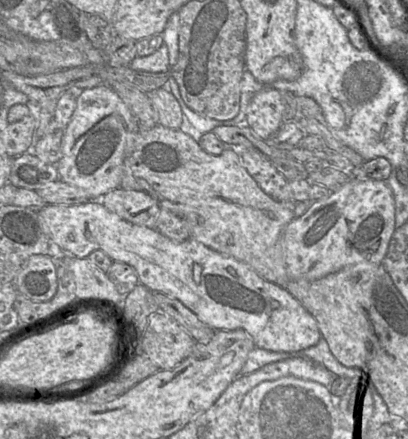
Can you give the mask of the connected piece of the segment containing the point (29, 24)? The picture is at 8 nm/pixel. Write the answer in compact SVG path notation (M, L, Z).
M46 9L31 19L9 18L5 24L17 34L33 41L59 41L62 39L52 13Z

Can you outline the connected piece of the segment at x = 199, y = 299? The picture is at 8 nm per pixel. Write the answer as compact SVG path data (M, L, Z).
M100 200L74 205L46 205L38 211L38 215L42 231L67 255L87 258L93 251L103 251L113 261L132 266L140 284L153 293L178 299L215 331L243 329L252 337L257 348L274 352L297 352L315 345L321 339L315 318L285 288L265 280L246 263L217 252L193 238L184 242L172 241L154 228L121 219Z

